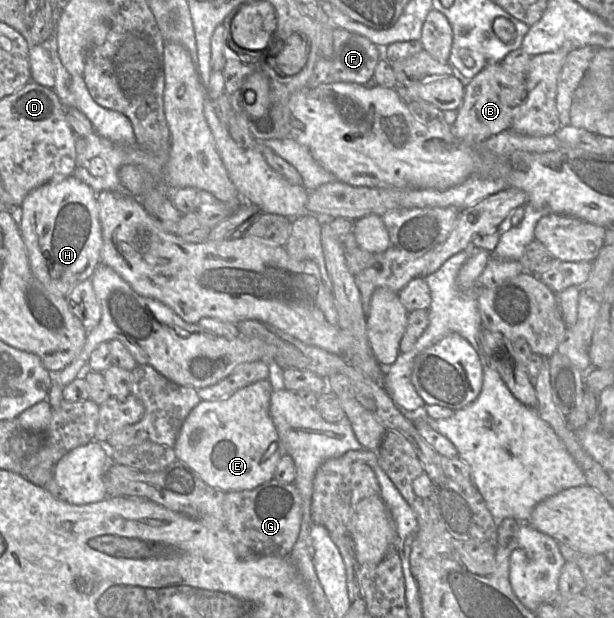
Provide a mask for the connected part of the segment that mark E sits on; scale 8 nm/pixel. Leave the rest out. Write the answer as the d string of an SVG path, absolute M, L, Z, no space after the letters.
M265 379L261 381L254 382L249 384L229 397L222 400L214 400L214 401L202 401L197 404L189 413L187 418L185 419L175 445L173 446L177 459L185 462L189 465L199 476L200 478L209 486L221 489L225 492L227 491L242 491L242 490L251 490L259 485L266 483L274 478L275 468L280 460L280 458L284 455L283 449L281 449L279 443L279 435L276 430L276 427L273 423L273 420L270 416L269 407L270 407L270 398L274 388L272 383Z

